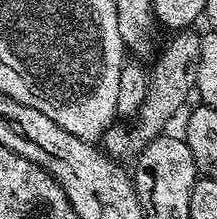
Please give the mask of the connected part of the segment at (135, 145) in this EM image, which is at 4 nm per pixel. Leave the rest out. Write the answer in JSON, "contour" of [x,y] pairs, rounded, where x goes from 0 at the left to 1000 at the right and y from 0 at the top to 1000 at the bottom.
{"contour":[[[903,132],[811,142],[797,174],[719,251],[724,288],[696,301],[687,342],[687,416],[641,493],[641,511],[608,543],[613,580],[590,594],[576,575],[525,566],[484,598],[475,616],[475,680],[502,717],[535,731],[608,726],[645,703],[668,653],[724,626],[765,589],[760,575],[834,498],[857,498],[853,461],[866,457],[908,402],[908,352],[917,347],[917,219],[926,215],[926,155]]]}

